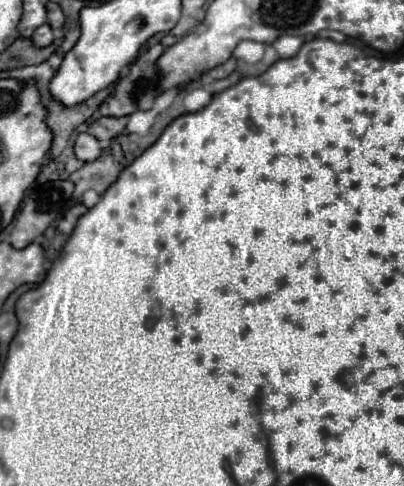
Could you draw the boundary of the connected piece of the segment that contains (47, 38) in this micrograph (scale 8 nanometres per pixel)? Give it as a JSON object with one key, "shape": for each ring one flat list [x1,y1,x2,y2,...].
{"shape":[[42,24,40,28,34,30,30,40,32,40,32,44,36,48,44,48,44,46,50,46,54,42,54,32,52,32,52,28,48,24]]}

